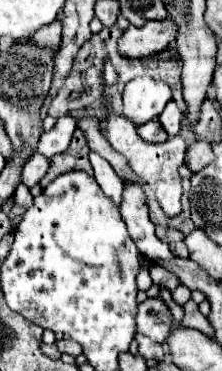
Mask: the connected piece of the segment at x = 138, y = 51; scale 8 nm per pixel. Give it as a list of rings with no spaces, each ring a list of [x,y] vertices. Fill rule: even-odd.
[[[147,21],[143,27],[129,25],[119,39],[119,55],[121,57],[149,57],[163,49],[167,49],[177,37],[177,25],[169,21]]]

